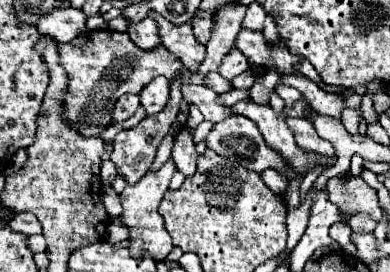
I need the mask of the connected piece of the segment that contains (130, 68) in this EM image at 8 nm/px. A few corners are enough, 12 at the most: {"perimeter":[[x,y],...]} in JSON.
{"perimeter":[[89,31],[63,43],[67,117],[101,137],[121,95],[159,75],[231,89],[191,73],[163,45]]}

